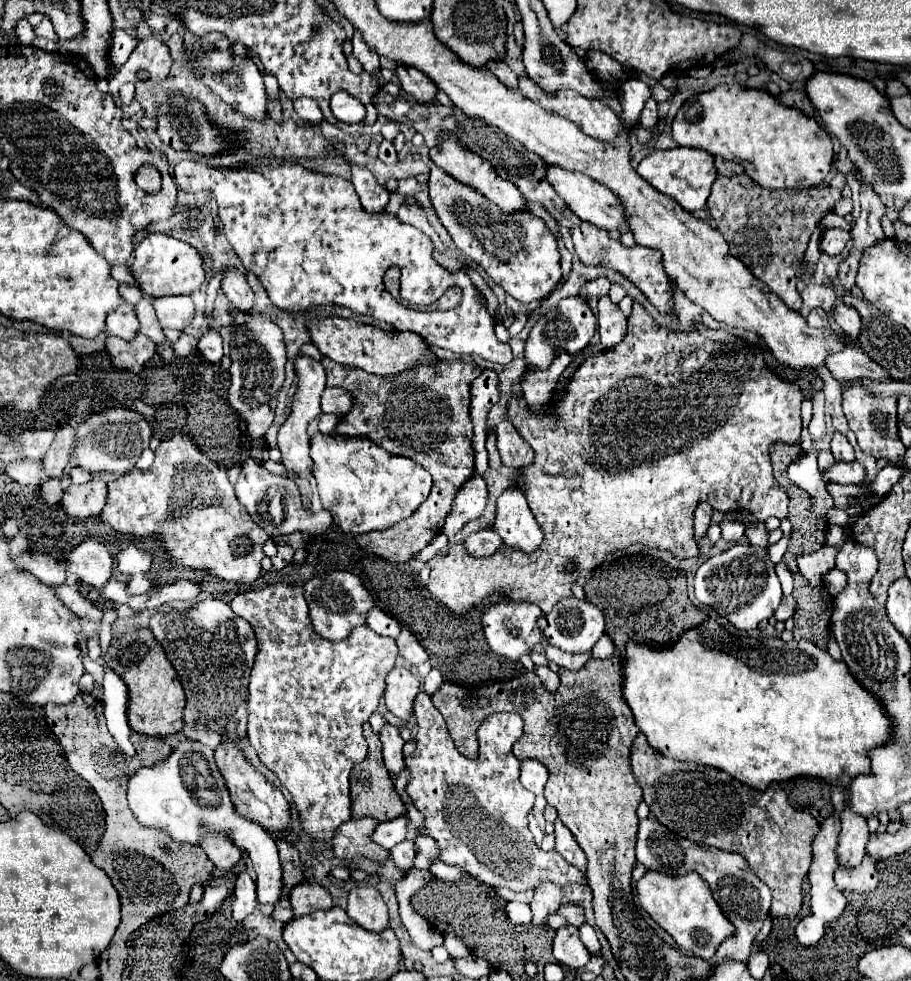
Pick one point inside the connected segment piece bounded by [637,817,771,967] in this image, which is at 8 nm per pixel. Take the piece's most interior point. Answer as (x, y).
(745, 899)

